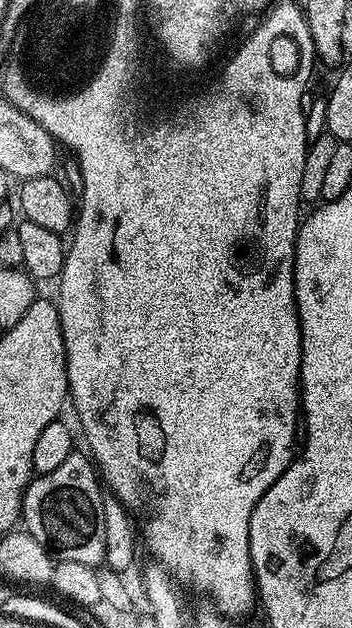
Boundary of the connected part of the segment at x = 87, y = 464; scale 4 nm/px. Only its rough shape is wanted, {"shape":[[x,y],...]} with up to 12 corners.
{"shape":[[93,459],[39,473],[20,516],[38,542],[96,568],[106,559]]}

